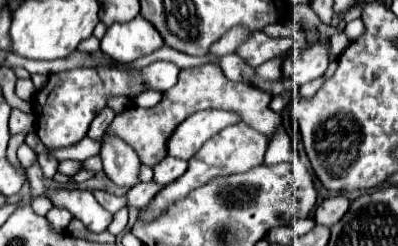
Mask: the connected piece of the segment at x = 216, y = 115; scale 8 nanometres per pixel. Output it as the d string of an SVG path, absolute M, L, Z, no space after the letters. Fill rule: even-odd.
M223 109L197 111L173 131L173 135L167 141L167 155L189 161L205 141L209 141L221 129L237 121L239 117L235 113L223 111Z

